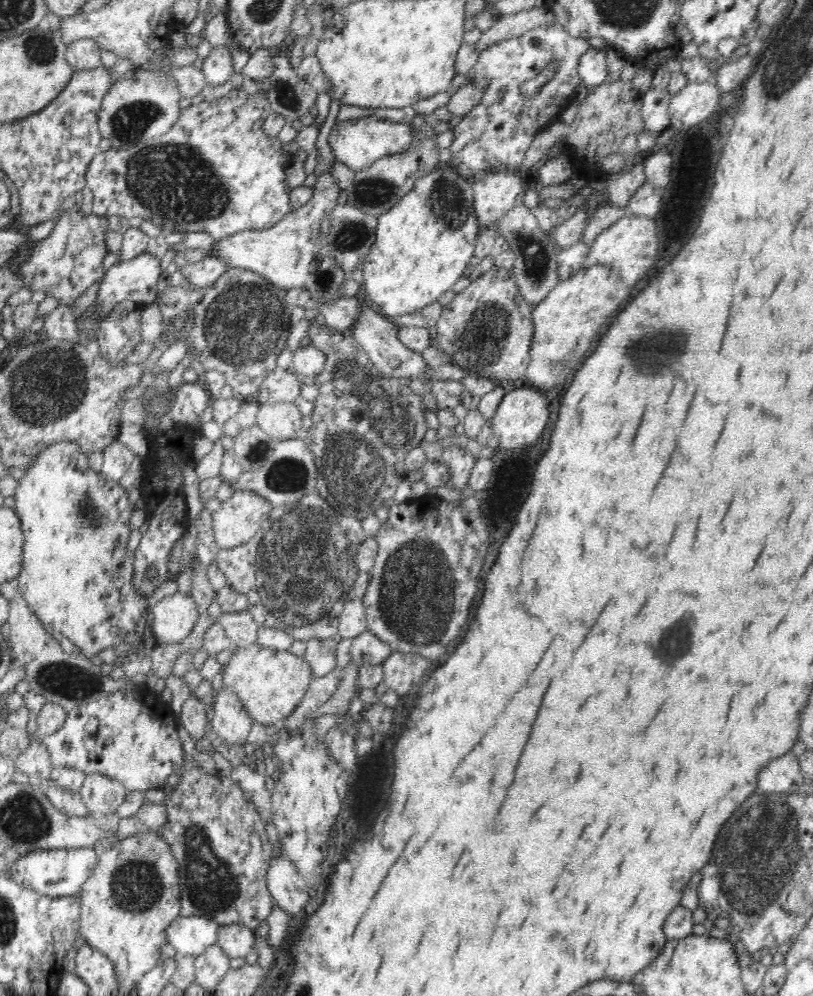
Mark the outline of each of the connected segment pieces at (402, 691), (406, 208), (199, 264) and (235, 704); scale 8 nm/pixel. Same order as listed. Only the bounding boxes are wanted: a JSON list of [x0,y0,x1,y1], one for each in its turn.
[[383,652,431,697],[360,166,482,319],[181,255,229,291],[209,688,253,746]]

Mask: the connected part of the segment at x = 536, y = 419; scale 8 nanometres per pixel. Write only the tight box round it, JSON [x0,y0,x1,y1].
[490,385,548,450]

